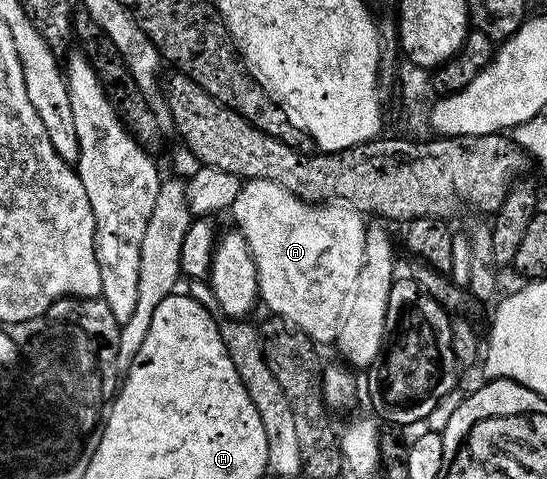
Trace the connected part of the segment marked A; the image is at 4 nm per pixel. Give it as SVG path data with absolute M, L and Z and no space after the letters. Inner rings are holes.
M250 179L242 182L241 192L235 197L231 208L231 216L235 222L236 230L243 233L243 237L247 241L247 245L251 249L251 257L257 266L257 292L262 304L266 303L271 310L277 315L282 315L286 319L286 324L294 323L296 330L302 336L310 335L313 339L325 343L334 338L338 331L338 324L342 317L342 308L344 305L344 297L350 292L351 284L357 276L357 271L363 265L364 259L364 237L366 230L366 220L363 218L362 212L354 211L348 205L322 205L320 203L308 203L299 197L295 197L287 189L283 189L283 185L279 185L275 181L267 181L266 179Z

